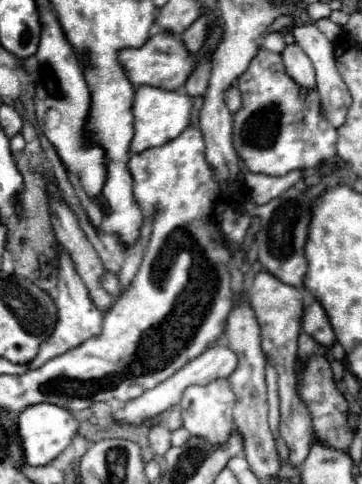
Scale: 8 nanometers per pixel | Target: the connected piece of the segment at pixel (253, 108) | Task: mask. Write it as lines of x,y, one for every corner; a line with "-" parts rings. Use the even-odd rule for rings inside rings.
259,47
259,53
251,59
251,65
237,81
237,87
243,95
243,105
239,113
233,115
233,147
239,159
245,161
247,171
265,175
287,175
293,169
317,169
337,155
337,129
321,115
321,101
317,91
305,91
289,77
279,53

